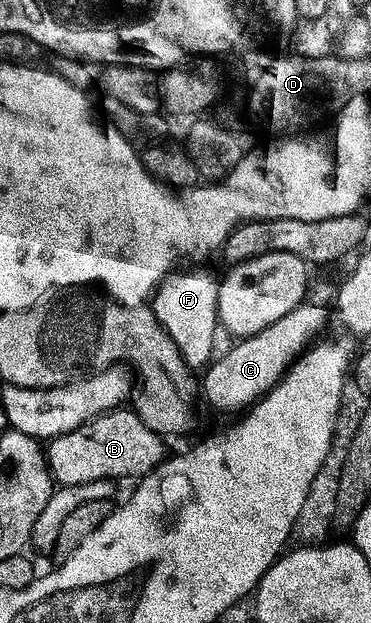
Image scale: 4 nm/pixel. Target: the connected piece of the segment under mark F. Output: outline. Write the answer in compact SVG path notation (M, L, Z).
M188 271L185 275L180 274L173 274L156 293L154 310L157 319L164 327L164 332L172 338L174 345L180 350L180 355L189 368L201 367L204 369L213 362L212 350L216 347L216 331L218 332L220 327L220 283L208 271Z

